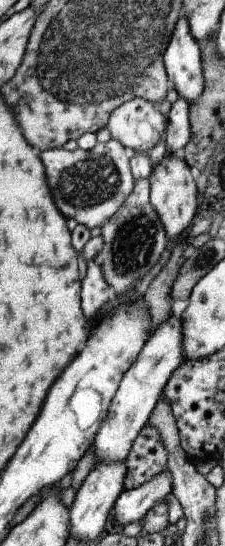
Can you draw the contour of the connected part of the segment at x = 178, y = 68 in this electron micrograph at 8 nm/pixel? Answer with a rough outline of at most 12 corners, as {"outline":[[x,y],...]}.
{"outline":[[180,16],[163,52],[167,80],[190,104],[203,89],[201,44]]}

